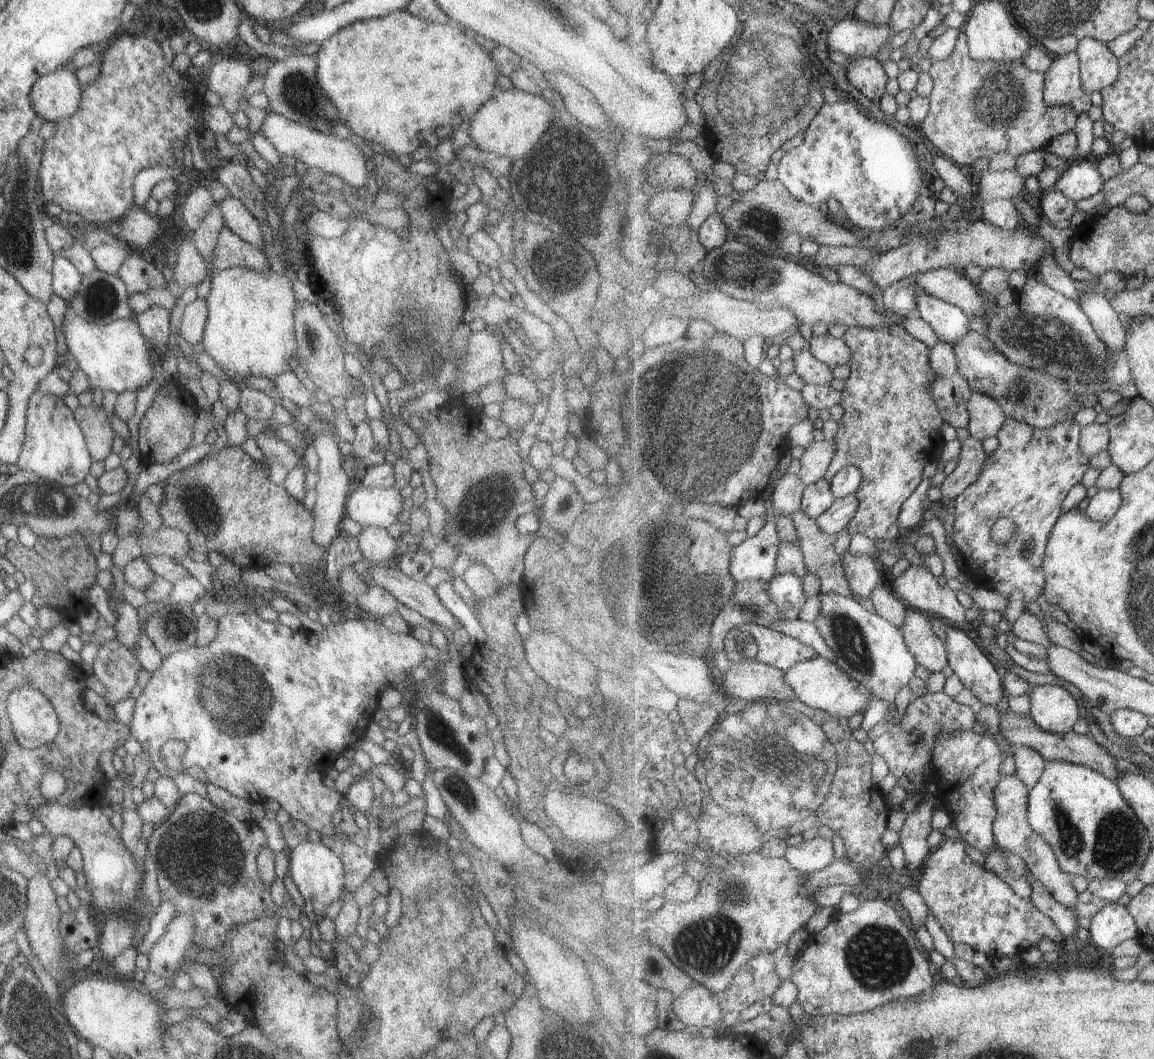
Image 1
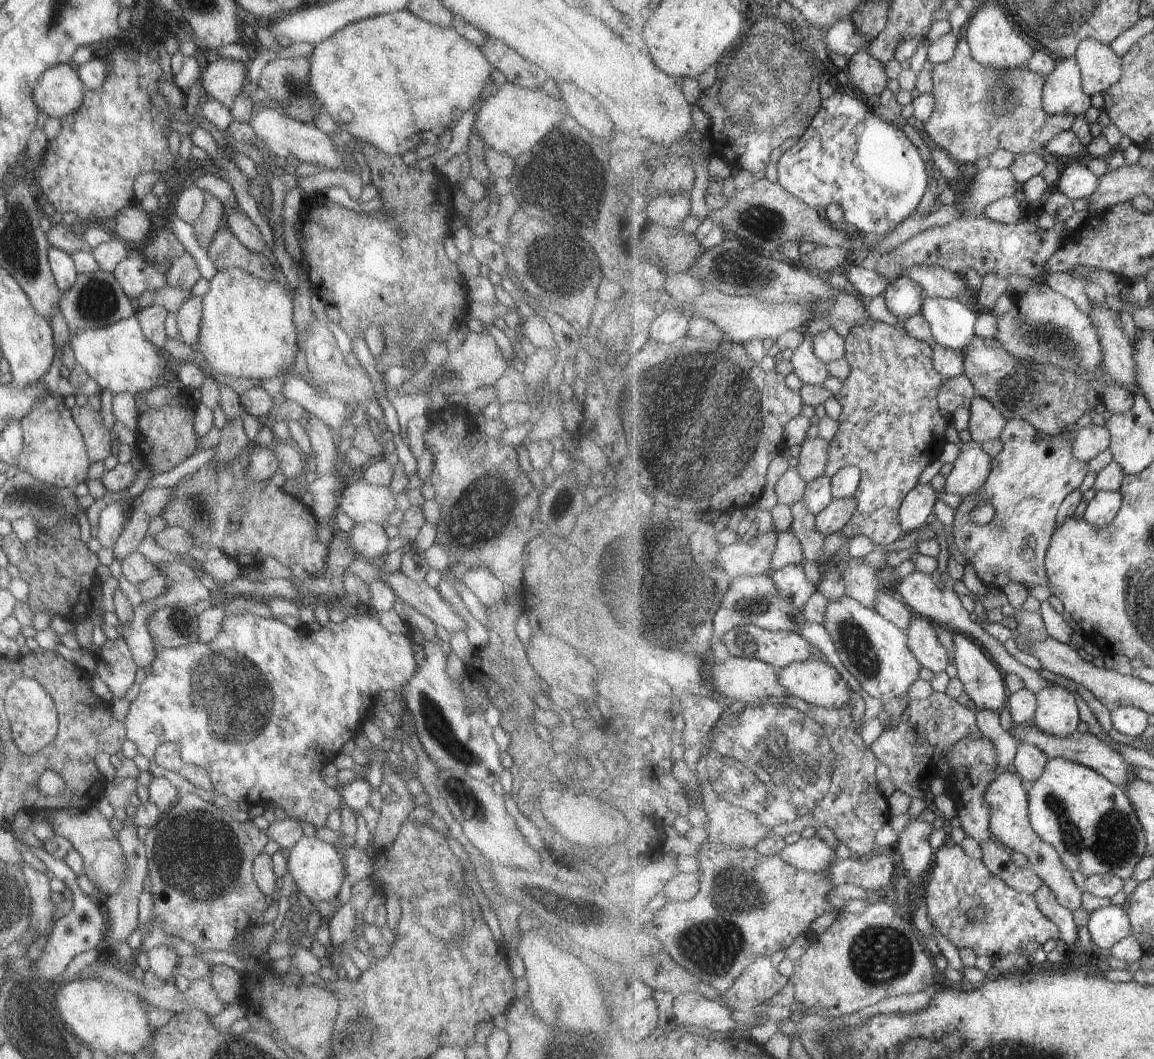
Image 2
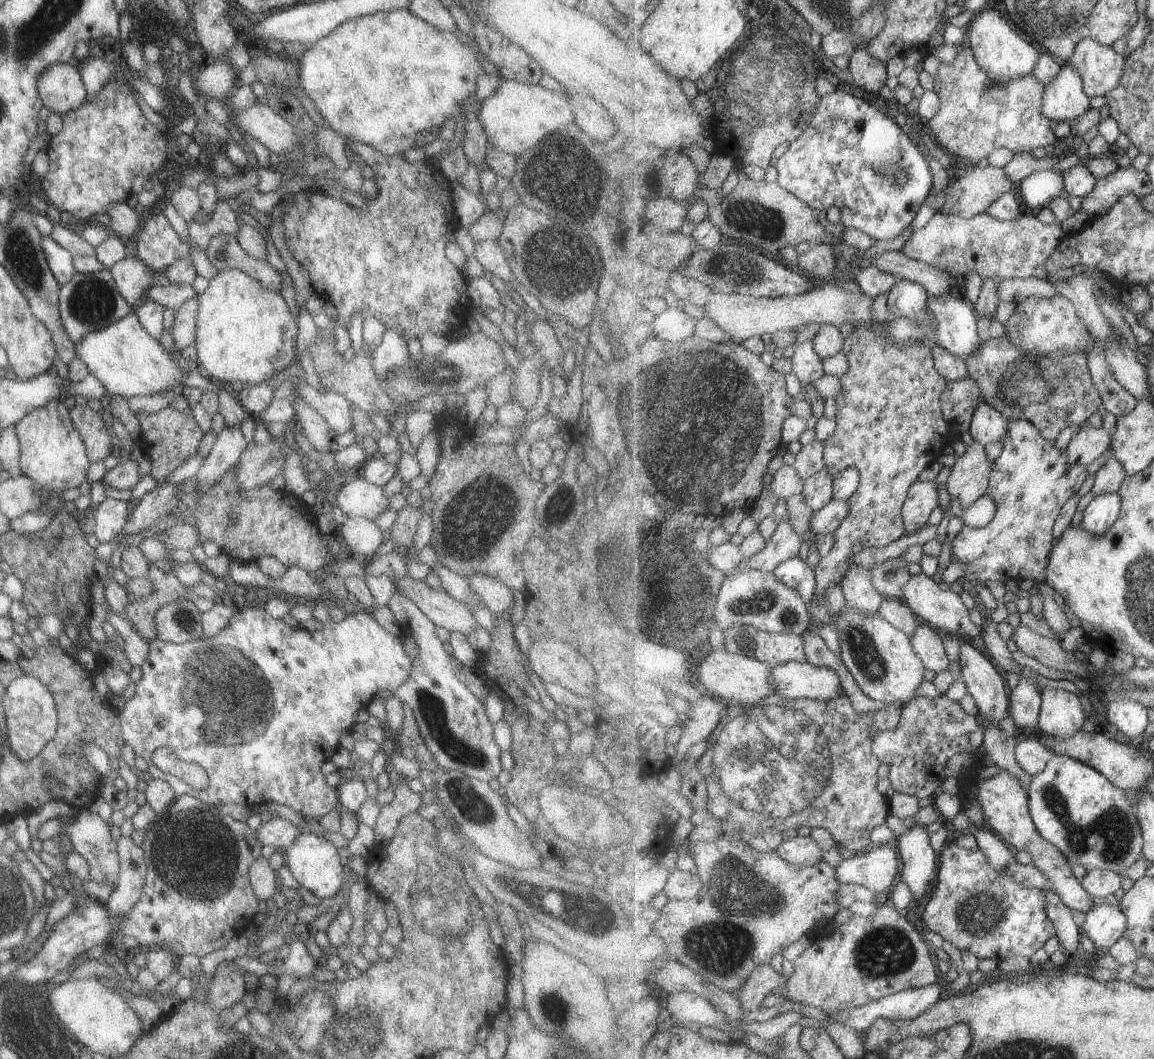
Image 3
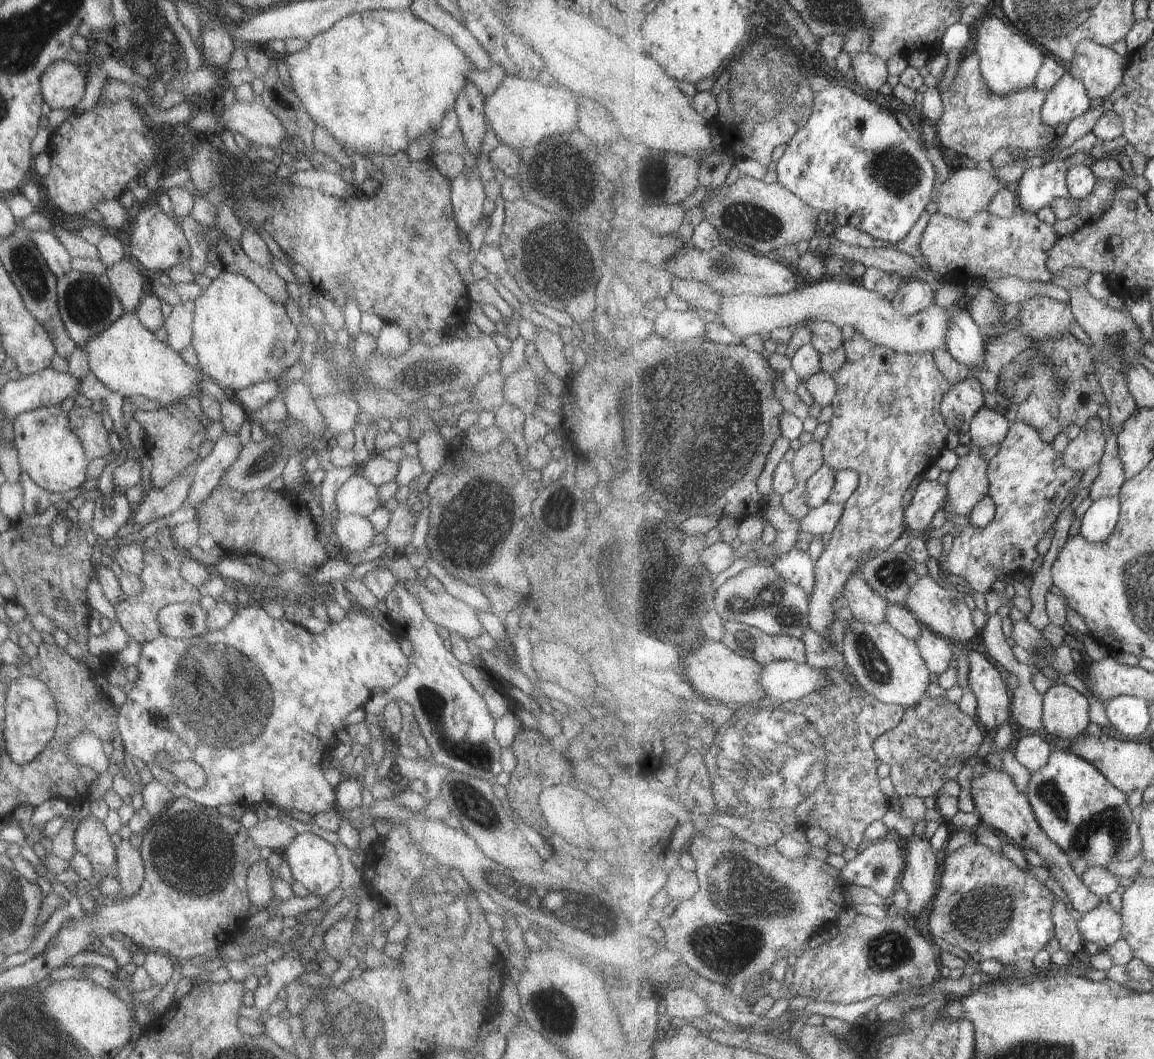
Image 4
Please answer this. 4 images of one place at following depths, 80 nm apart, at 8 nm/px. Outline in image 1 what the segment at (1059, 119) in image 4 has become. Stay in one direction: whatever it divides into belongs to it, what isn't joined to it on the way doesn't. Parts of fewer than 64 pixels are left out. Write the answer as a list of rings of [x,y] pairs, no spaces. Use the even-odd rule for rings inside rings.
[[[1076,51],[1055,57],[1045,76],[1044,100],[1050,107],[1072,106],[1078,113],[1089,112],[1091,95],[1083,88],[1082,61]]]

